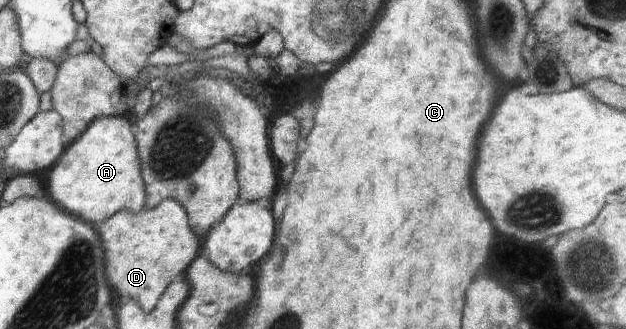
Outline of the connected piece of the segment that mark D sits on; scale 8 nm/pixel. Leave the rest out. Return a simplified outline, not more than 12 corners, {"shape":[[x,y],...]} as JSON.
{"shape":[[171,198],[97,227],[105,275],[153,311],[201,253]]}

